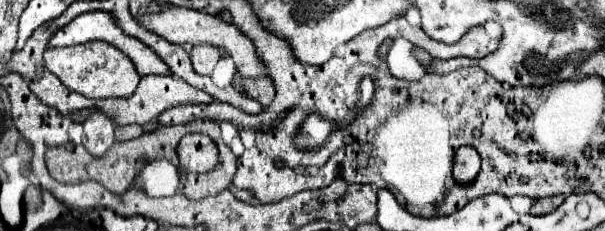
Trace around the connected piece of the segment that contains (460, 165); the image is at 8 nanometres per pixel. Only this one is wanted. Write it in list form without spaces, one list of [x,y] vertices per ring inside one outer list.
[[[462,146],[454,158],[454,180],[458,184],[470,184],[480,172],[480,154],[472,146]]]

